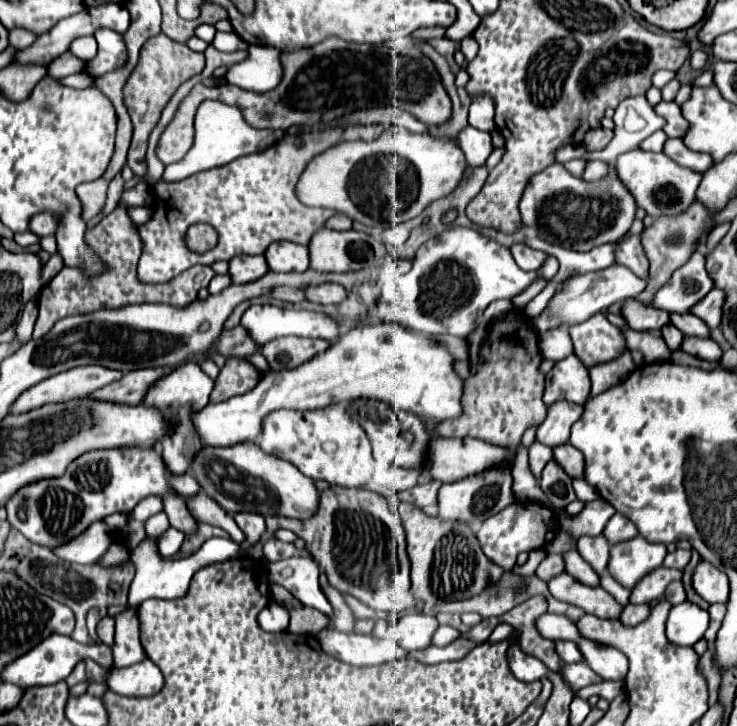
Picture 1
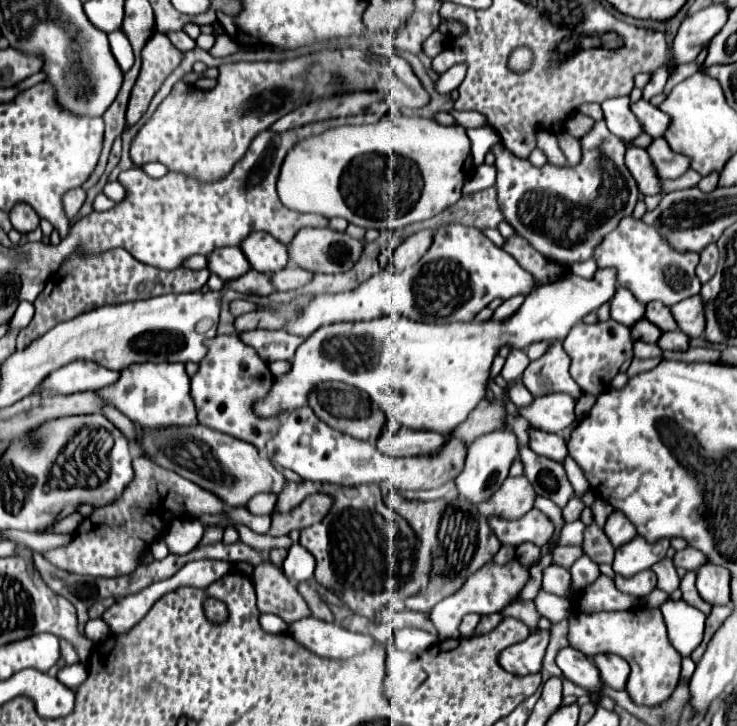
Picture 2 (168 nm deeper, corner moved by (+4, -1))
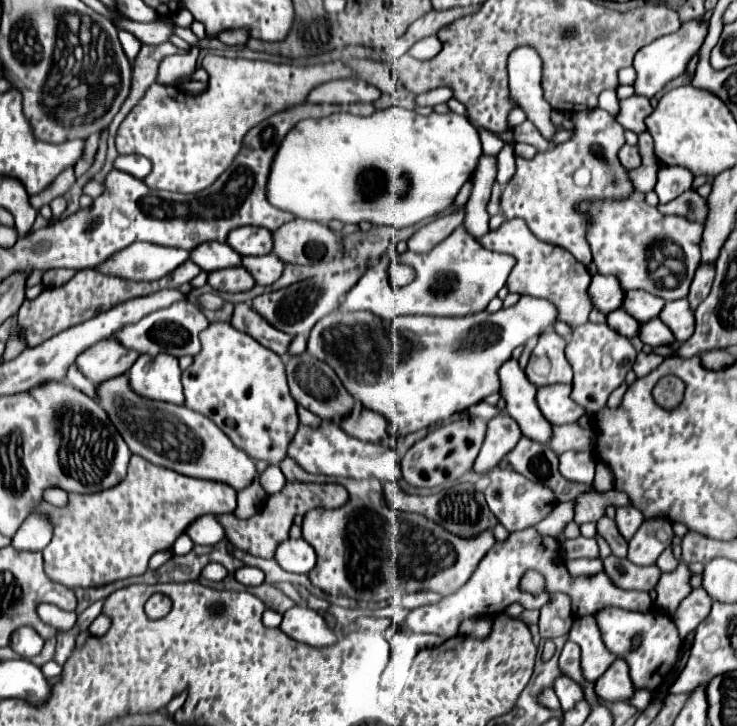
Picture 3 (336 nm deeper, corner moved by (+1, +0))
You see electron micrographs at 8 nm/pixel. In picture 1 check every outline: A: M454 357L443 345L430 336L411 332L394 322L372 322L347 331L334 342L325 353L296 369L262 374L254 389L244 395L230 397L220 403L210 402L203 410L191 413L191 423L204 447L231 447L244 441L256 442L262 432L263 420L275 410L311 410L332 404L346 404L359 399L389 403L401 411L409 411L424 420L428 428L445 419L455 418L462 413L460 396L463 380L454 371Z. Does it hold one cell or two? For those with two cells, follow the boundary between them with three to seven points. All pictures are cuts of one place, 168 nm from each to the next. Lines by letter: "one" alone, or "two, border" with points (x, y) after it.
A: one

